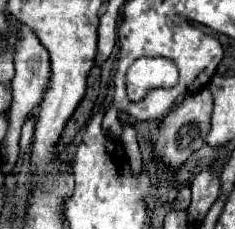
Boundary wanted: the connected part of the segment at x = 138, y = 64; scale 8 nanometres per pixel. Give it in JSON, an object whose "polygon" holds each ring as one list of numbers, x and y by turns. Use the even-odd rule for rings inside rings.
{"polygon":[[142,57,129,67,126,74,127,96,133,102,145,97,153,88,172,88,178,81,178,69,170,59]]}

